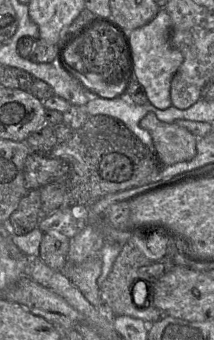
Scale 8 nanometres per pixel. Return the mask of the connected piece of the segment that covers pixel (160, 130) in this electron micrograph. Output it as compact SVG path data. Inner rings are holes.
M159 123L152 128L154 148L162 165L191 160L196 155L197 137L175 123Z

